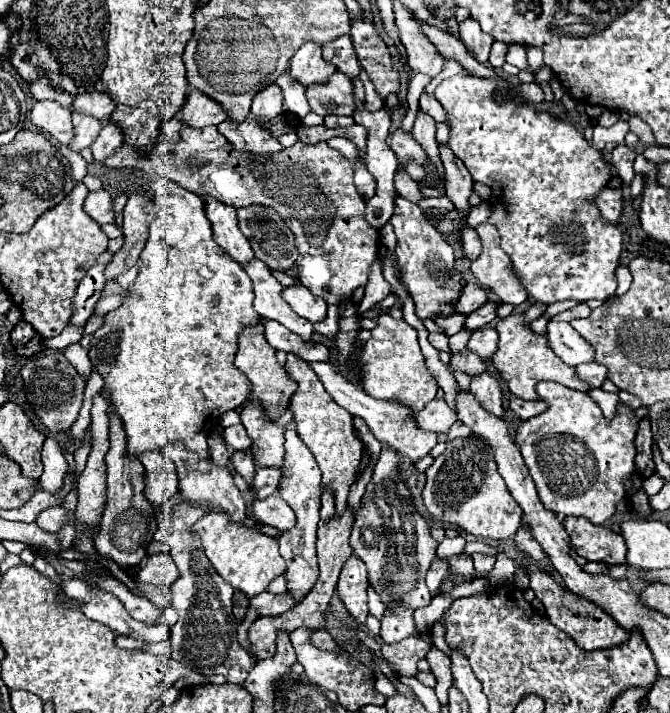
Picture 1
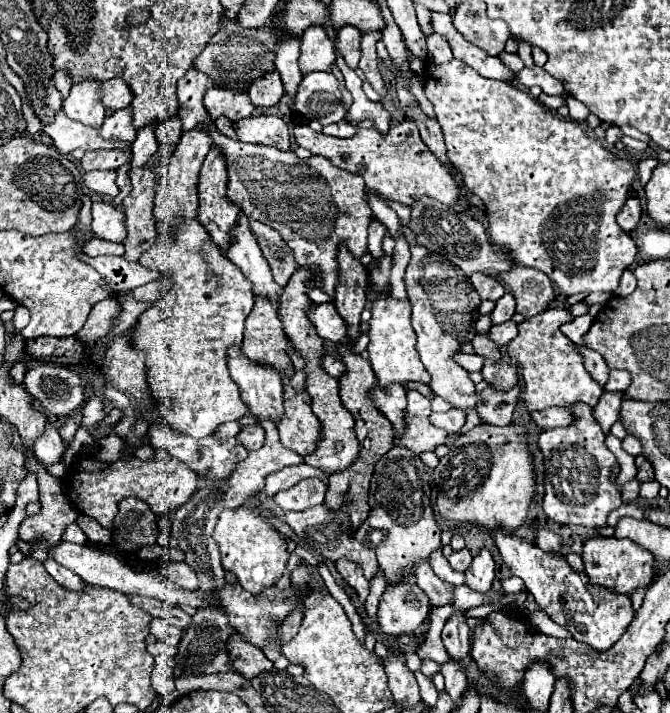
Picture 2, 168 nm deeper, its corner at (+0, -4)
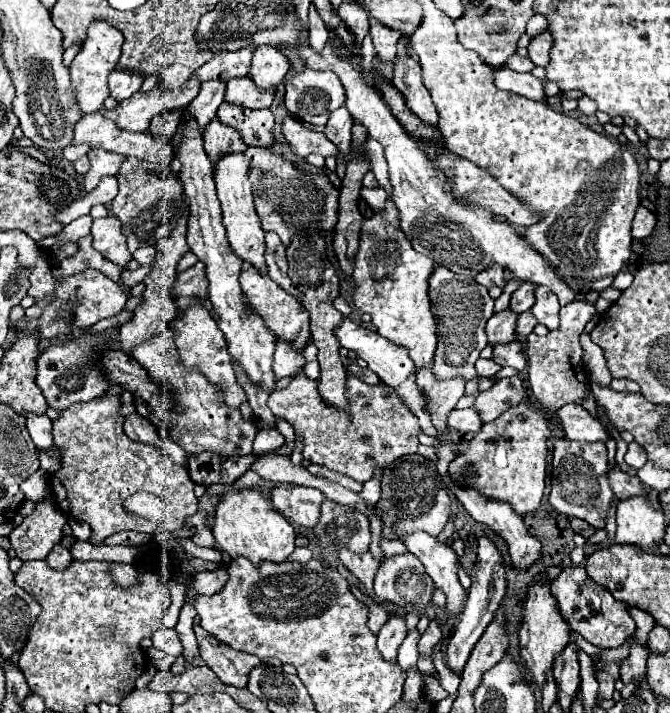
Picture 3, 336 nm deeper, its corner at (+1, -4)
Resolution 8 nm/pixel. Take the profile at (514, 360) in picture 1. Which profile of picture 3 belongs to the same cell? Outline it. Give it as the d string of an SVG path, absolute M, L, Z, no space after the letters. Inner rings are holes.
M573 301L561 307L559 311L559 327L549 331L545 337L539 337L535 333L527 335L525 341L525 355L529 363L529 387L533 391L533 397L539 401L539 405L547 411L557 411L559 407L573 403L583 405L585 395L589 391L589 379L583 369L583 349L579 345L579 335L583 333L587 321L595 313L595 305L585 301Z

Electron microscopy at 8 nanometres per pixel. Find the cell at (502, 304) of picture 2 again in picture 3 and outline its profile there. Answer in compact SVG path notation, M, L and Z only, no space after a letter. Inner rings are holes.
M521 283L519 289L511 295L511 303L509 303L509 311L513 313L523 313L529 311L533 305L533 283Z

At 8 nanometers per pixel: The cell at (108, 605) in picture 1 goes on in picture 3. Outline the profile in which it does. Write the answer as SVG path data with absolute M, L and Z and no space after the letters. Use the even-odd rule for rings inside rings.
M55 545L53 551L47 555L45 561L47 561L47 565L49 565L51 569L59 571L59 569L67 569L67 567L73 563L73 557L71 557L69 549L65 549L63 545Z

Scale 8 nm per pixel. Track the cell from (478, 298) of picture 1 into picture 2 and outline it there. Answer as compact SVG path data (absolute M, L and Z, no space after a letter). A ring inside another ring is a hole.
M474 273L474 275L470 277L470 281L472 281L472 285L476 287L476 291L478 291L478 295L480 295L482 299L498 301L498 299L506 293L504 285L502 285L496 277L492 277L492 275L486 275L486 273Z

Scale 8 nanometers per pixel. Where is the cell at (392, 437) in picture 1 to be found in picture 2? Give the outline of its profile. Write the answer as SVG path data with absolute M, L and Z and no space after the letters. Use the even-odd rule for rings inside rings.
M408 391L408 409L406 409L406 435L396 443L414 451L416 455L424 451L434 451L436 445L444 443L448 433L430 423L430 399L418 391Z

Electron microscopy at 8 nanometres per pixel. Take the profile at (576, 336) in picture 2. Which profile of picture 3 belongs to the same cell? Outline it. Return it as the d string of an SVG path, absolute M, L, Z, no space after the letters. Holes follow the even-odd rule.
M587 331L581 333L581 347L583 347L583 365L585 365L587 373L589 373L589 379L597 381L601 385L609 385L613 377L607 373L603 351L591 341Z

